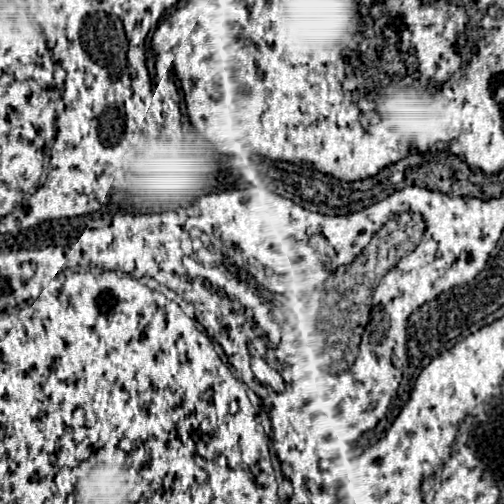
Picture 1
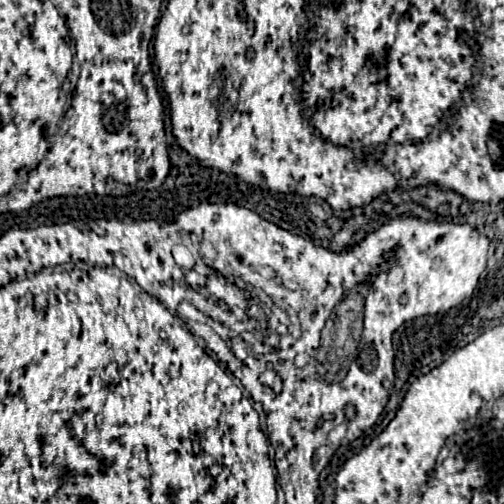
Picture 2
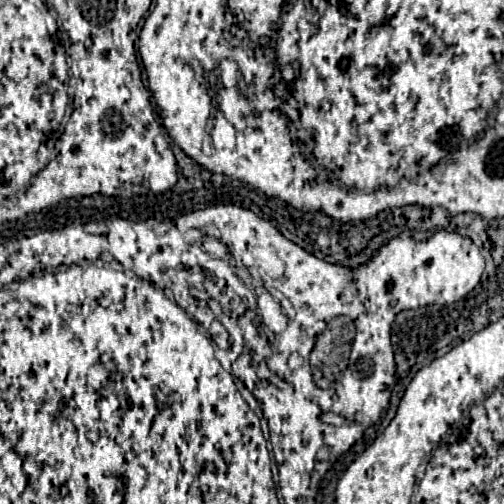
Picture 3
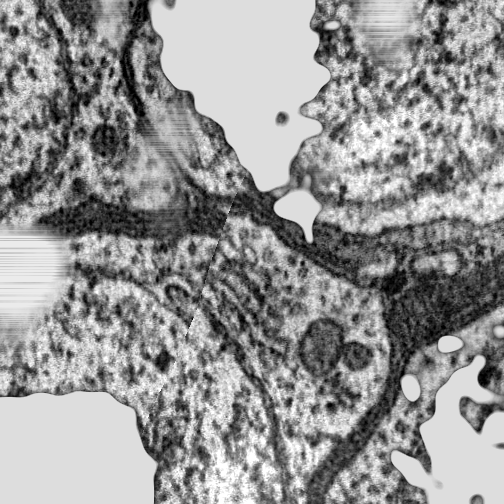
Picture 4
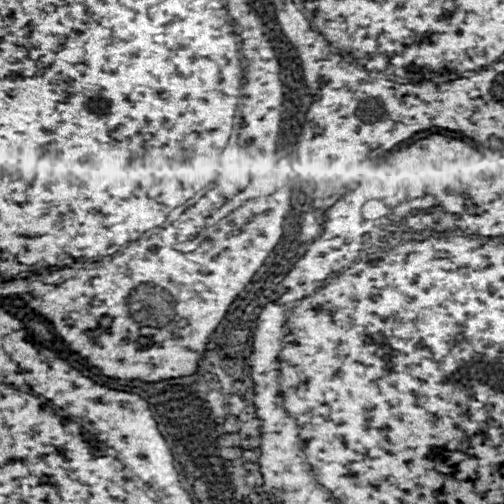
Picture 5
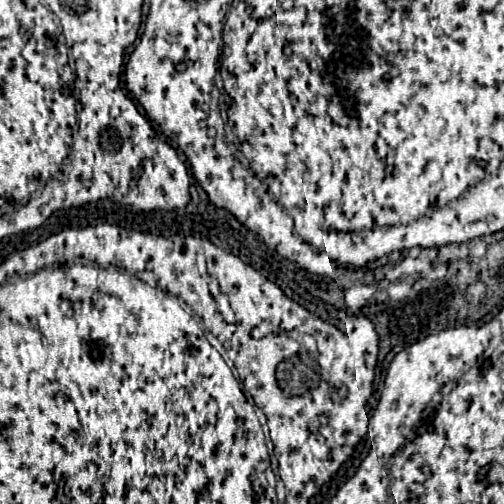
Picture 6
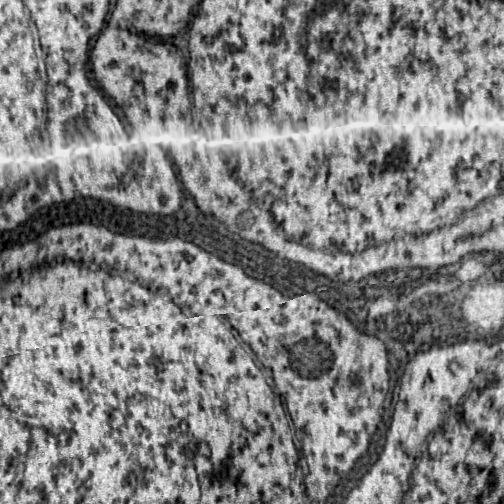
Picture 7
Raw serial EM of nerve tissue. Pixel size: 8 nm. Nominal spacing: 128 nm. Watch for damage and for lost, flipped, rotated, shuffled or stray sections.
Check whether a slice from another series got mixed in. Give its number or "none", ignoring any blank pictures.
none

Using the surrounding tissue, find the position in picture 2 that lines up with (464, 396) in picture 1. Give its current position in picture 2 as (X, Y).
(454, 420)

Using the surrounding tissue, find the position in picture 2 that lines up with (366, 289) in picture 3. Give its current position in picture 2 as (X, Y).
(367, 289)

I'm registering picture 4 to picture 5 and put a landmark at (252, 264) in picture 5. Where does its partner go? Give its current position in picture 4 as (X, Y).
(268, 248)

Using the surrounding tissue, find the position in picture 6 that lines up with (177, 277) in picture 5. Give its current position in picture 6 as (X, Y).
(277, 350)

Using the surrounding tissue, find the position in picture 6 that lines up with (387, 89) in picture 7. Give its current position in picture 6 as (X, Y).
(398, 76)

